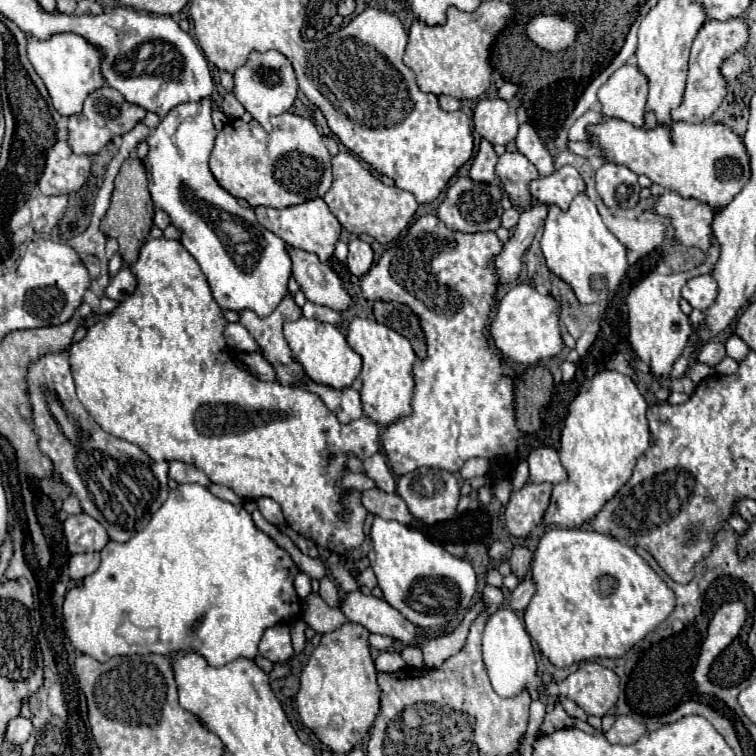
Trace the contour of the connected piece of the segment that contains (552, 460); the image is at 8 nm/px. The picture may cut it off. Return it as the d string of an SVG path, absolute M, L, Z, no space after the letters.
M538 447L528 455L530 481L532 483L564 483L568 479L566 469L560 463L560 455L554 447Z

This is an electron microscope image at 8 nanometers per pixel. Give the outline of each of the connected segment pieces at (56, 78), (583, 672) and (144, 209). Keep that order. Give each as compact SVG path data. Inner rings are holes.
M60 33L52 35L48 41L40 41L34 37L28 37L28 59L34 65L36 73L42 77L50 97L52 105L60 115L72 117L80 113L84 99L106 85L100 73L100 57L102 53L90 45L84 37L74 33Z
M594 661L582 663L558 687L560 695L578 701L578 707L596 717L604 717L618 699L618 675Z
M126 159L124 165L120 167L118 177L116 177L116 187L112 193L110 209L108 209L106 217L102 219L102 225L100 225L100 229L106 237L118 241L120 255L122 255L126 265L132 265L136 261L136 257L140 255L140 249L146 243L150 229L154 225L152 217L154 217L154 203L150 199L148 177L146 177L144 165L138 159Z

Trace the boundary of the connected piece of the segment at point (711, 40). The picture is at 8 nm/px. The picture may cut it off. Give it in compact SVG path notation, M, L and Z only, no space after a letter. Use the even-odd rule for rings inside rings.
M728 19L728 21L706 21L702 29L698 31L694 43L692 43L692 57L690 57L690 73L686 83L686 93L680 103L672 111L674 121L708 121L710 115L720 107L728 93L728 81L722 75L722 63L732 57L738 49L744 47L748 41L748 29L742 19Z

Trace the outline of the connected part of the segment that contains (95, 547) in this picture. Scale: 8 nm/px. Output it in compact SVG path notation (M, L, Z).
M86 513L70 515L64 521L64 535L70 553L102 551L102 547L110 541L108 531L94 517L88 517Z

